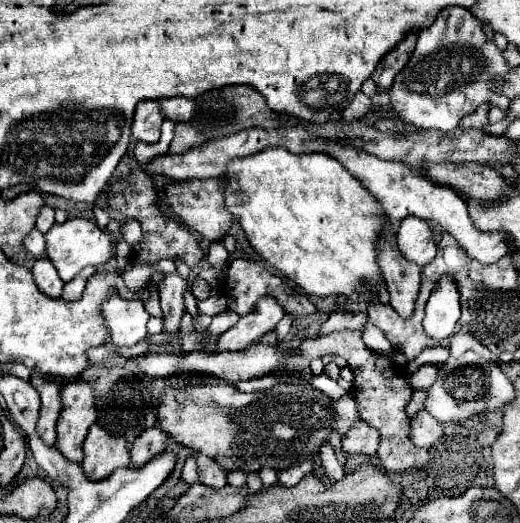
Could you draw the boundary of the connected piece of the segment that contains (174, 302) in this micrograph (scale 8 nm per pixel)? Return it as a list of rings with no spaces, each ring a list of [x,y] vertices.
[[[179,272],[165,274],[161,286],[159,286],[159,300],[161,300],[161,310],[165,316],[165,332],[177,332],[179,322],[185,314],[183,306],[183,294],[189,288],[187,280],[179,276]]]

